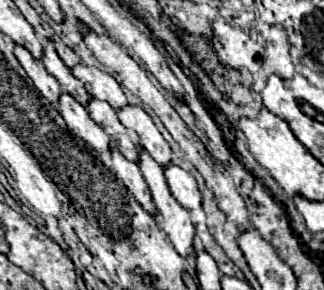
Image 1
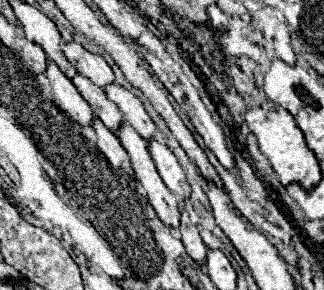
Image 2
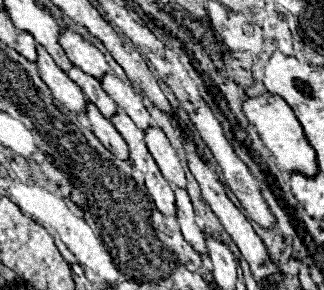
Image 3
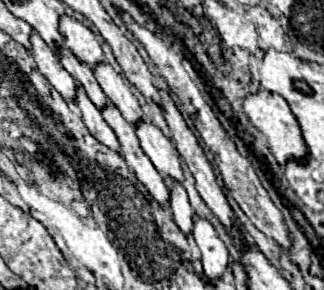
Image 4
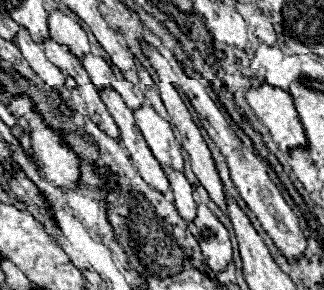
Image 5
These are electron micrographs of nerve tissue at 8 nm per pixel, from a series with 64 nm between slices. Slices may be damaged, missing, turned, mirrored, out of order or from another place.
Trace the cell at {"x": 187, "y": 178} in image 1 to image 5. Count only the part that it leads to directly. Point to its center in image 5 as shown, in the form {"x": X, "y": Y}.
{"x": 158, "y": 132}

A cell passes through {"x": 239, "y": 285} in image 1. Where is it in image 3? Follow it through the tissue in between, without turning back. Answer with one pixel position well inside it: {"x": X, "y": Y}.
{"x": 225, "y": 267}

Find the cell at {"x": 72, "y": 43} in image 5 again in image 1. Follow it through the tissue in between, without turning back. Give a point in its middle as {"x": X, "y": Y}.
{"x": 100, "y": 85}

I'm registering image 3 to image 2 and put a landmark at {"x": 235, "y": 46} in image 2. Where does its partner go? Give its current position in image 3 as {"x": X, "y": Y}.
{"x": 235, "y": 45}

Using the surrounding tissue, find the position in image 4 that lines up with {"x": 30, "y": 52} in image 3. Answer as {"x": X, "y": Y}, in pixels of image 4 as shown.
{"x": 32, "y": 48}

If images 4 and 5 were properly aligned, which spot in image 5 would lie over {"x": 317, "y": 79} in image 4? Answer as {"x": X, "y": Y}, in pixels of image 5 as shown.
{"x": 323, "y": 78}

